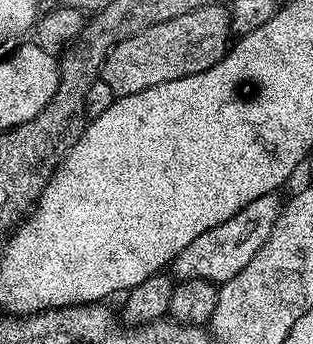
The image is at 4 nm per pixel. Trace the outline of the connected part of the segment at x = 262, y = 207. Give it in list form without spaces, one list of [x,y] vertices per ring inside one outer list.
[[[275,194],[257,198],[257,202],[249,202],[245,210],[233,214],[229,222],[221,222],[221,226],[213,226],[213,230],[205,230],[205,234],[197,234],[197,238],[193,238],[193,242],[189,242],[189,246],[185,246],[181,254],[177,254],[173,262],[173,269],[175,268],[176,272],[174,275],[179,280],[201,278],[218,286],[229,282],[229,278],[241,274],[241,270],[249,266],[253,254],[257,254],[257,250],[265,246],[265,238],[273,234],[273,226],[281,211],[279,198]]]

